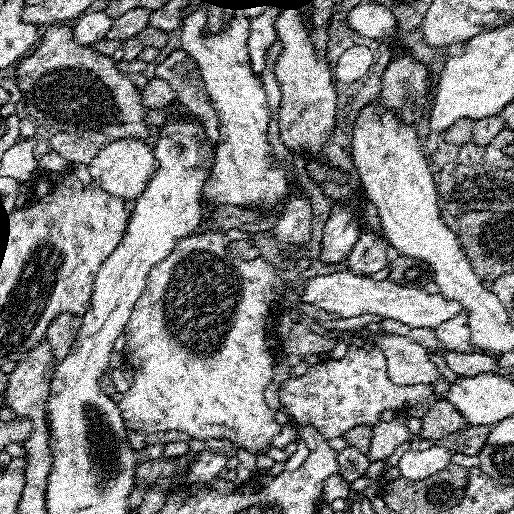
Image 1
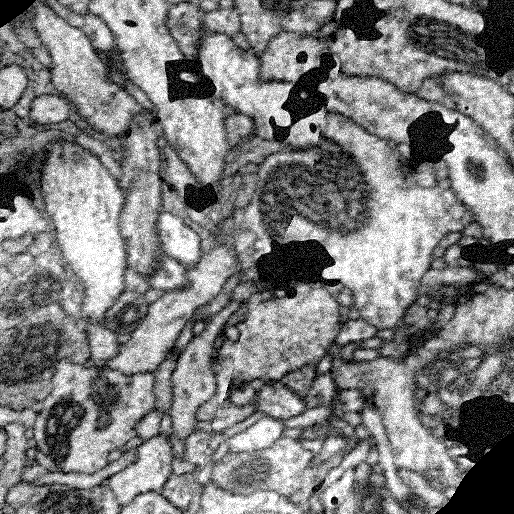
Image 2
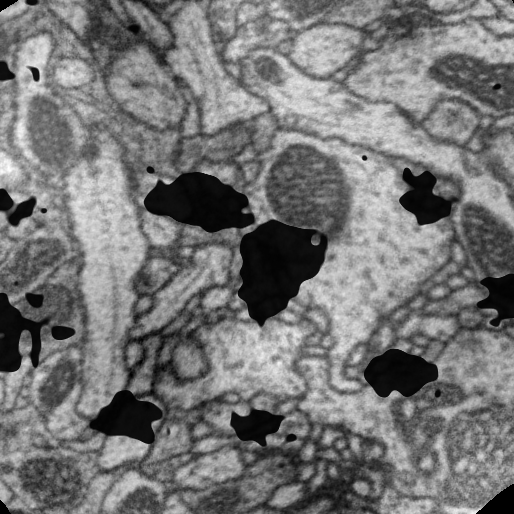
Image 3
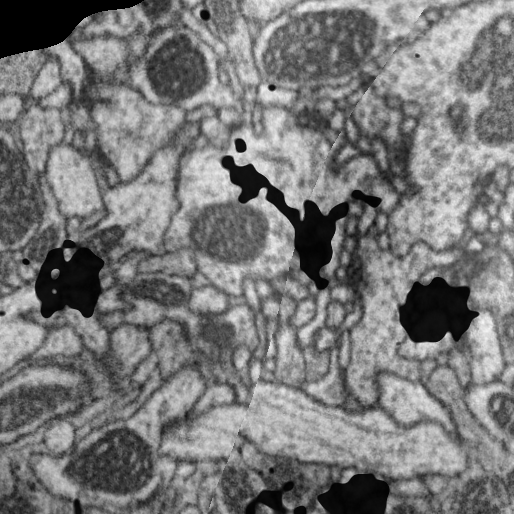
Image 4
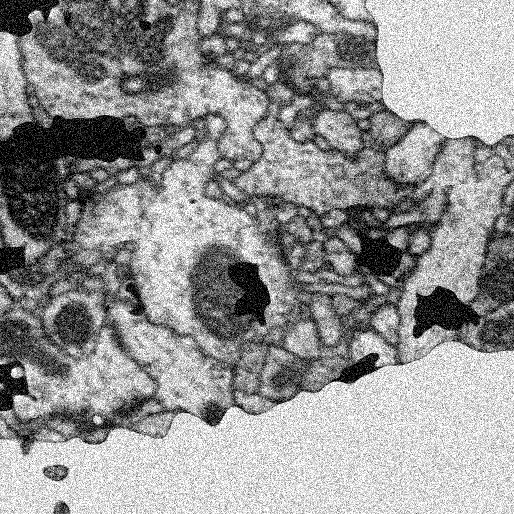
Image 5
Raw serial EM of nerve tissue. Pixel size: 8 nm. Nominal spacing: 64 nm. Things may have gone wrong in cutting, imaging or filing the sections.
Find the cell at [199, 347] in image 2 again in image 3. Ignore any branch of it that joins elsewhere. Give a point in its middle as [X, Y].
[188, 360]

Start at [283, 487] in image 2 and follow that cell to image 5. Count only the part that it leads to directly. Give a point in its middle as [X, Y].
[301, 66]

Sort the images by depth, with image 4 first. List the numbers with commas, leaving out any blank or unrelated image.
4, 5, 3, 1, 2

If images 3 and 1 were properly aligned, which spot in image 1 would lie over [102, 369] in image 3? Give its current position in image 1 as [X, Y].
[488, 319]

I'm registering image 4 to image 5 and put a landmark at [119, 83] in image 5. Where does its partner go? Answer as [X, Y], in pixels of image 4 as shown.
[461, 100]

